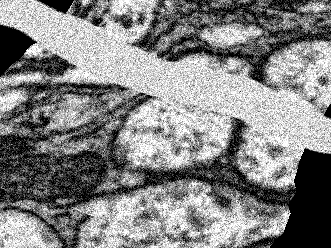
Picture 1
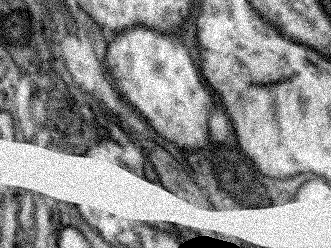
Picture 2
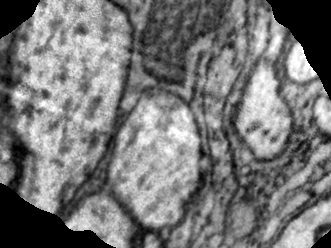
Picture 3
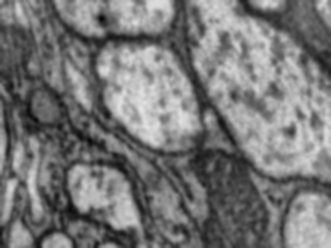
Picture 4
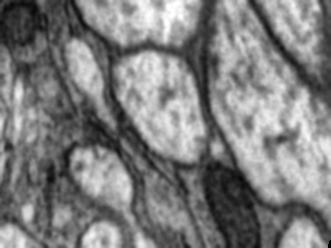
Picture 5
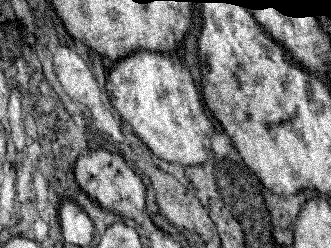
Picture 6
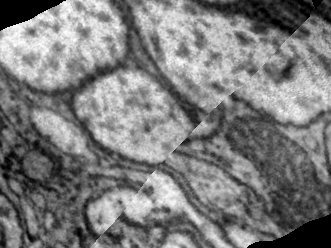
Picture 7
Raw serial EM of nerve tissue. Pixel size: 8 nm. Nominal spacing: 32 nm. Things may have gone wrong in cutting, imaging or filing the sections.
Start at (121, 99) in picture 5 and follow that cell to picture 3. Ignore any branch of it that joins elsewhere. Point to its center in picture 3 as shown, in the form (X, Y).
(154, 168)

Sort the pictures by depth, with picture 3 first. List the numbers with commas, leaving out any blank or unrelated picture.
3, 4, 1, 7, 5, 6, 2

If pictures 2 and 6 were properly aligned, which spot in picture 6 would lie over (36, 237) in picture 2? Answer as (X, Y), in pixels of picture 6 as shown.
(34, 205)

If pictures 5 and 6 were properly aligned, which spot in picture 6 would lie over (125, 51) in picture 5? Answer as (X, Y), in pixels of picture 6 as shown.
(116, 57)

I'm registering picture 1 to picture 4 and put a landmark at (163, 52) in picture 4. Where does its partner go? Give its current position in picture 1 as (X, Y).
(219, 152)

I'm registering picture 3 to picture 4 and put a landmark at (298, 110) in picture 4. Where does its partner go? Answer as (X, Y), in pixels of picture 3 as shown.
(61, 42)

